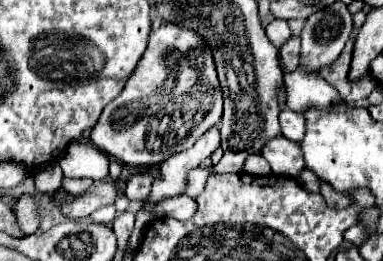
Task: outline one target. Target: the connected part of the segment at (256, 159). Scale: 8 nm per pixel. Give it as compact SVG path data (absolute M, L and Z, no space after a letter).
M254 155L254 157L248 157L248 161L244 165L244 173L248 173L248 175L270 175L270 167L262 159L262 155Z

